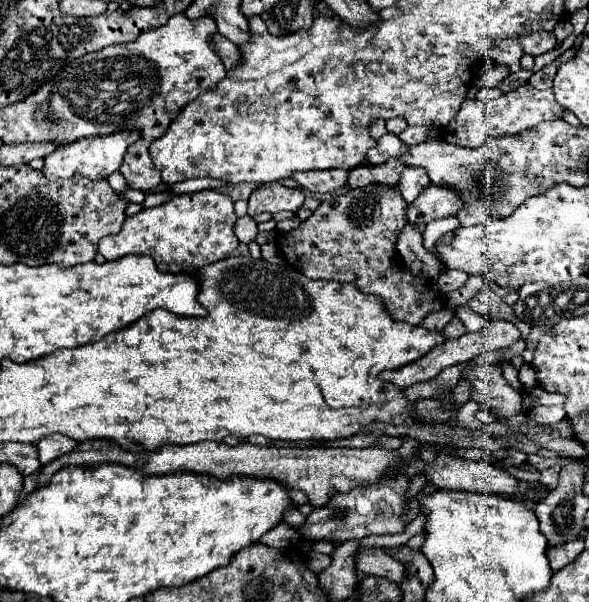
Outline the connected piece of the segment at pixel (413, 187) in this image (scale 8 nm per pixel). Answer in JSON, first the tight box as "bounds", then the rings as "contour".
{"bounds":[398,166,430,204],"contour":[[[406,166],[406,170],[402,172],[402,182],[398,182],[398,190],[402,198],[410,204],[428,184],[430,184],[430,178],[426,170],[422,170],[420,166]]]}

